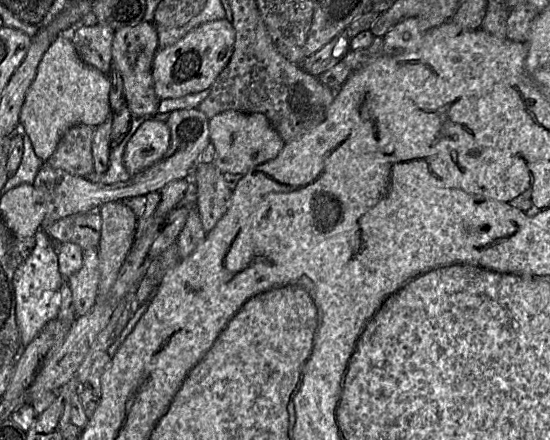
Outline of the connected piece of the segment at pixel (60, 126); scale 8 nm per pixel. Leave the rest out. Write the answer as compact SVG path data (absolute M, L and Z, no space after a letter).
M72 30L60 33L46 51L20 111L21 133L29 137L35 154L43 162L48 161L69 128L77 124L97 126L113 113L108 75L81 60L71 36Z

